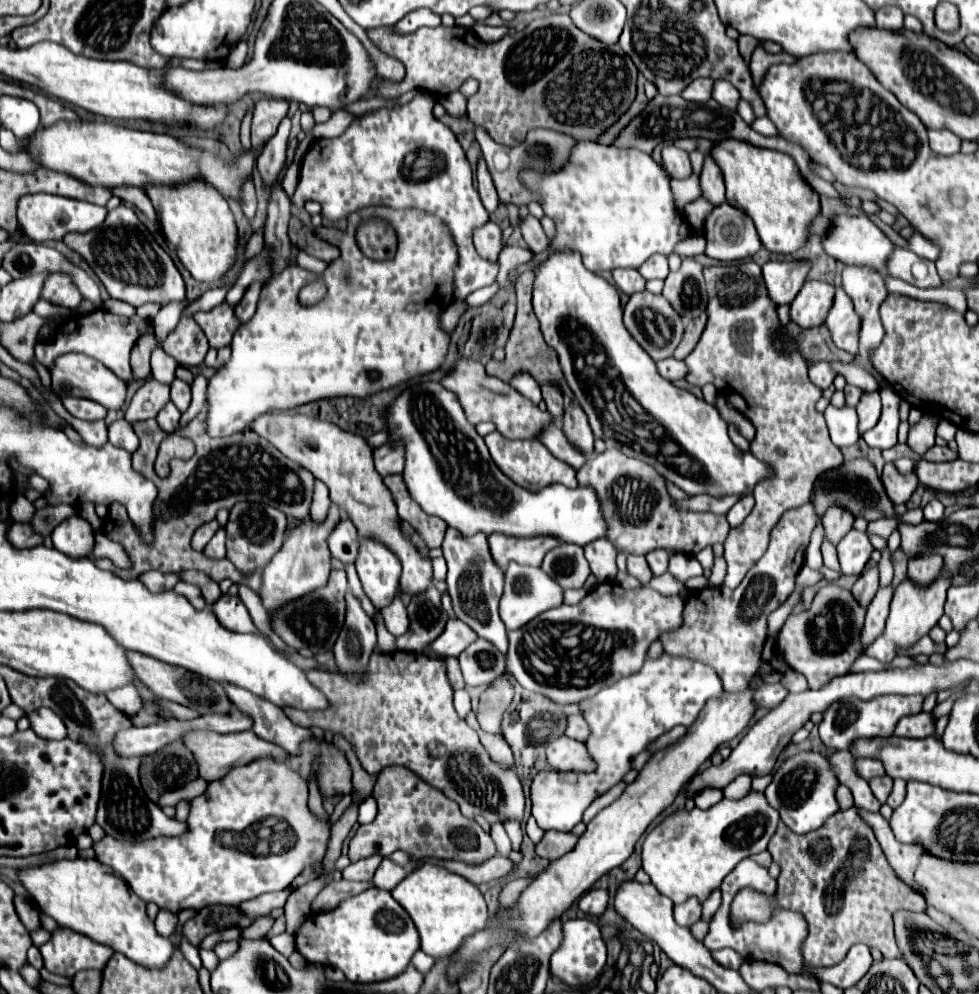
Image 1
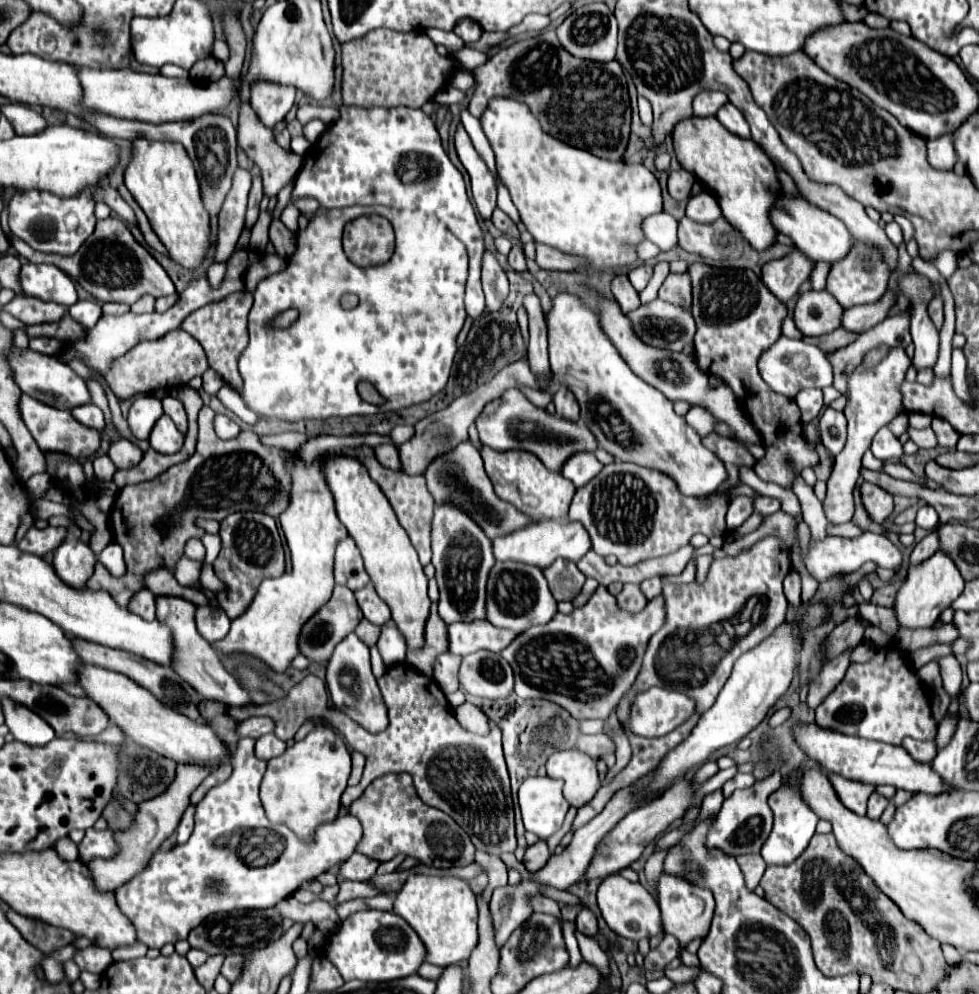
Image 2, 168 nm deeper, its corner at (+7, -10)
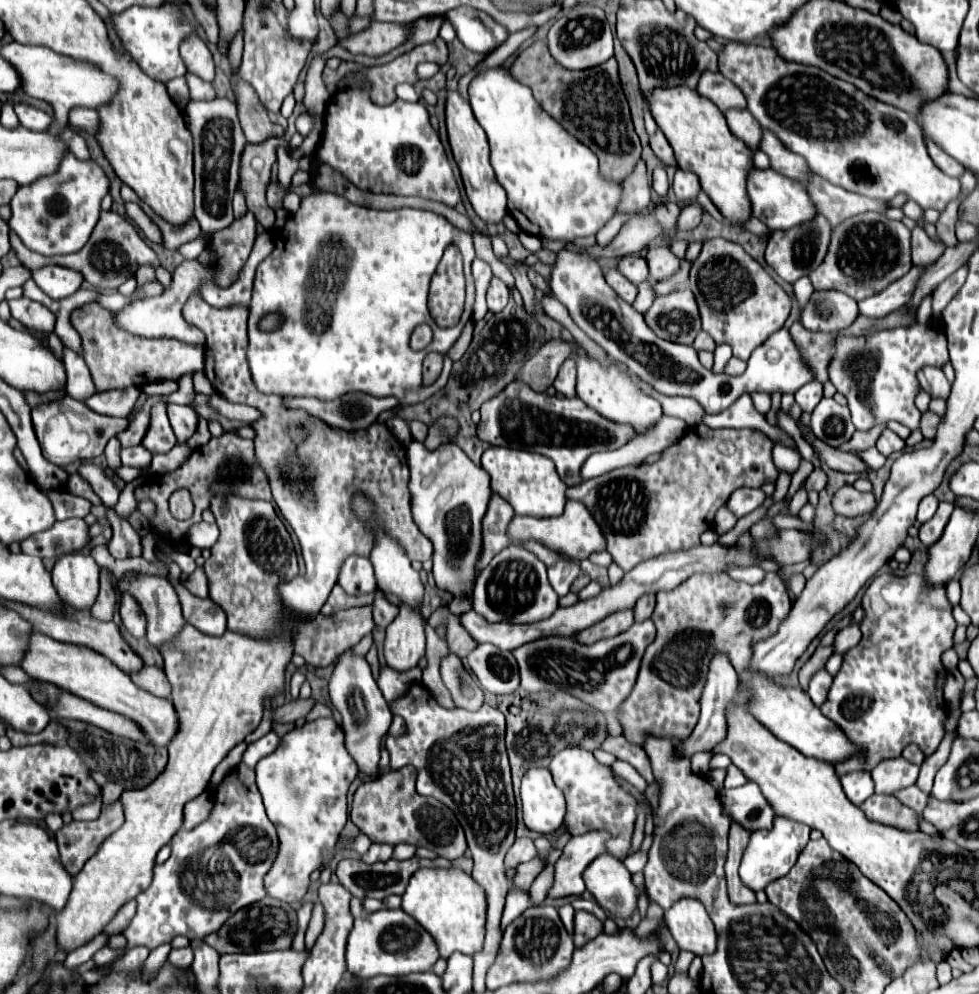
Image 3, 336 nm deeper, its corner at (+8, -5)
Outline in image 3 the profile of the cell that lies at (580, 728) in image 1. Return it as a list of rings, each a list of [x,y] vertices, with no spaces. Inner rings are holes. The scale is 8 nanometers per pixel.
[[[607,737],[601,743],[601,749],[613,753],[617,759],[631,763],[647,779],[647,783],[653,783],[653,771],[651,771],[651,765],[649,765],[649,757],[641,747],[627,743],[625,737]]]

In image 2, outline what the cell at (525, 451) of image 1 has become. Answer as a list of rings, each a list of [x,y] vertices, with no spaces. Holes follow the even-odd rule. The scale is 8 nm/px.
[[[488,446],[482,448],[482,460],[488,478],[494,482],[494,492],[500,494],[502,500],[510,502],[524,514],[528,514],[532,520],[542,520],[542,518],[552,518],[552,520],[566,520],[568,516],[568,506],[572,502],[574,494],[574,484],[568,482],[562,474],[552,474],[546,470],[546,466],[530,452],[520,452],[520,450],[508,450],[508,452],[498,452]]]

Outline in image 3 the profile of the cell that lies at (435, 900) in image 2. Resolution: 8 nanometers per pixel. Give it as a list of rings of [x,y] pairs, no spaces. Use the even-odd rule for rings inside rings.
[[[419,869],[405,893],[401,895],[403,911],[409,913],[437,943],[439,955],[449,959],[451,953],[459,951],[475,955],[483,949],[485,937],[485,891],[461,869]]]

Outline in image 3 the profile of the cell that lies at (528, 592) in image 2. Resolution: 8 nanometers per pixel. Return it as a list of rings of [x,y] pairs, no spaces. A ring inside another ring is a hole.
[[[509,545],[497,553],[481,571],[473,591],[473,609],[487,621],[535,623],[551,617],[559,607],[559,597],[547,581],[547,567],[531,551],[519,545]]]

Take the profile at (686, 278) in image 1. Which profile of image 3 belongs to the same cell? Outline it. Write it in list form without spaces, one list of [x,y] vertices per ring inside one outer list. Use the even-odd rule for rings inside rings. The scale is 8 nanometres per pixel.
[[[665,247],[661,249],[649,249],[647,251],[647,265],[649,265],[649,277],[655,281],[667,281],[679,271],[679,259]]]

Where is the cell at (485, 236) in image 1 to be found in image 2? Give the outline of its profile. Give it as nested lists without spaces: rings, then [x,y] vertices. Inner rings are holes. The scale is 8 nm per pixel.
[[[490,252],[484,254],[484,262],[482,262],[482,286],[486,294],[488,312],[500,310],[500,306],[508,296],[508,278],[500,268],[498,260]]]

